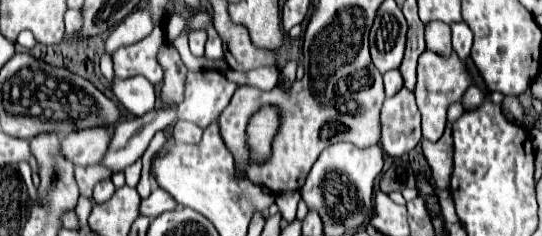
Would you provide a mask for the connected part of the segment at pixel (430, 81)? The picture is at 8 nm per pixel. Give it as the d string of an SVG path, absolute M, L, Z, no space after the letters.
M425 50L419 56L417 66L417 86L415 86L415 100L421 112L421 124L423 124L423 136L431 142L437 142L443 136L445 124L447 124L447 108L453 102L461 102L467 88L473 84L473 76L469 74L465 62L451 52L449 56L435 54L431 50Z

